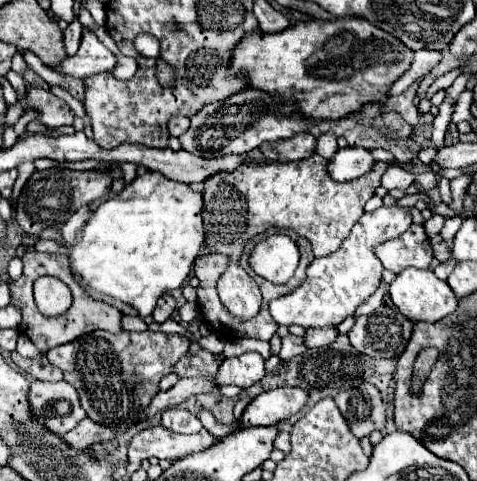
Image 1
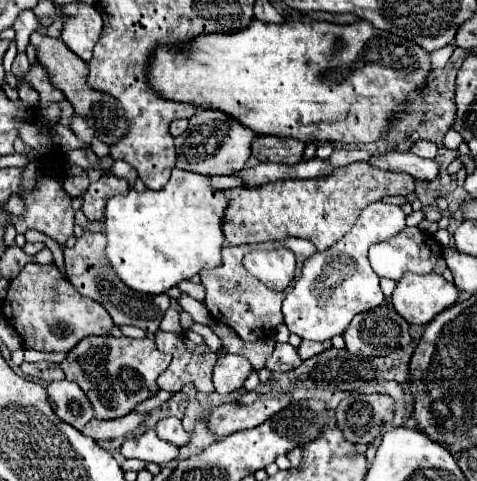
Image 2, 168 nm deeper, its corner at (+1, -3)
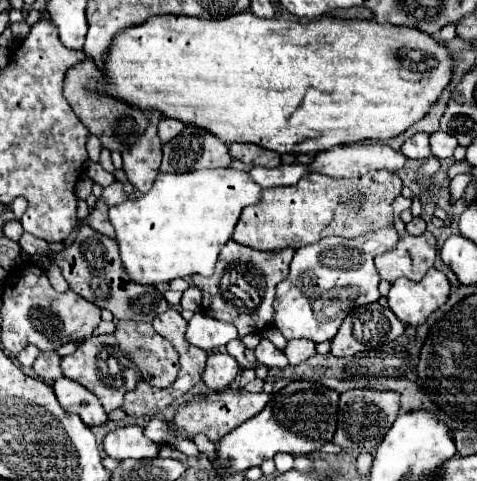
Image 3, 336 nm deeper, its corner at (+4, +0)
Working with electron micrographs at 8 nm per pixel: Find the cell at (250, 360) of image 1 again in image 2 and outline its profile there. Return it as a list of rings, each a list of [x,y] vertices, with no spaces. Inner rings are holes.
[[[235,354],[221,356],[213,368],[215,392],[225,396],[229,392],[239,390],[251,372],[253,366],[245,356],[235,356]]]

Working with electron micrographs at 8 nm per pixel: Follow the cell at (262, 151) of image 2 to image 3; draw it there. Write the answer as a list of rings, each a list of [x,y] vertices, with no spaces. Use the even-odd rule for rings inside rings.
[[[232,143],[228,147],[230,155],[236,161],[242,161],[246,165],[262,165],[262,167],[278,167],[280,165],[280,155],[274,151],[266,151],[258,145],[252,143]]]

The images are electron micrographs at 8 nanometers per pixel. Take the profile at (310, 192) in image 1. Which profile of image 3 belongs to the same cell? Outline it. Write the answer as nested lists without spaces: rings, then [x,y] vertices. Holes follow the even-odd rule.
[[[374,171],[354,179],[334,179],[310,173],[304,175],[296,187],[264,189],[262,201],[242,211],[232,239],[260,251],[278,251],[284,247],[298,249],[330,235],[354,239],[394,225],[392,203],[400,195],[400,189],[400,177],[390,171]]]

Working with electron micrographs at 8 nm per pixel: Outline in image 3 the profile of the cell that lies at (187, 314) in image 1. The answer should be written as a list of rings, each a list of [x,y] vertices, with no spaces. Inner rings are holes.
[[[194,313],[194,317],[188,321],[186,341],[194,347],[212,351],[216,347],[224,347],[232,339],[238,339],[238,331],[230,323],[218,321],[204,313]]]

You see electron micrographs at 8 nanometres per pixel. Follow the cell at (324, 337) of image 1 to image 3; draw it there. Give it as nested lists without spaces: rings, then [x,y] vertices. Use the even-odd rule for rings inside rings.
[[[292,339],[284,347],[284,355],[288,357],[288,361],[302,363],[302,361],[316,355],[316,345],[312,341],[306,341],[306,339]]]

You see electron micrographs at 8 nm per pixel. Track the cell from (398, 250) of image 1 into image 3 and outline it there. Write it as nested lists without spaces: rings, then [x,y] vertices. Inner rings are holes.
[[[426,231],[420,237],[406,235],[398,241],[396,249],[376,257],[376,269],[382,279],[394,283],[400,277],[420,281],[424,273],[434,265],[436,259],[436,237]]]

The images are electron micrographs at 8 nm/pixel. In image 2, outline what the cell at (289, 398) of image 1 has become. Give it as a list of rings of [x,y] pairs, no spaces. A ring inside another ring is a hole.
[[[267,392],[267,394],[261,394],[249,406],[223,404],[223,406],[215,408],[207,418],[207,426],[217,436],[227,436],[227,434],[233,434],[239,430],[249,430],[249,428],[255,428],[255,426],[267,422],[271,416],[275,416],[289,404],[291,404],[291,400],[287,394],[271,396]]]

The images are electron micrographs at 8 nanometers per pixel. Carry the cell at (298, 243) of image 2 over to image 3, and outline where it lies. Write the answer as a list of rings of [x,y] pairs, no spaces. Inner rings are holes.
[[[228,241],[222,251],[220,251],[220,257],[218,257],[218,263],[216,263],[216,271],[212,277],[198,277],[198,275],[192,275],[192,285],[196,285],[200,291],[202,291],[202,311],[208,313],[210,317],[214,319],[220,319],[220,321],[228,321],[232,325],[236,325],[238,329],[238,335],[244,337],[248,333],[260,333],[262,329],[266,329],[270,323],[272,323],[272,317],[274,317],[274,289],[276,289],[276,283],[282,281],[288,273],[288,267],[290,267],[290,261],[292,261],[292,255],[294,255],[294,249],[280,249],[280,251],[256,251],[256,249],[250,249],[250,247],[244,247],[244,245],[238,245],[236,241]],[[226,273],[232,273],[232,277],[236,277],[236,283],[234,285],[246,285],[246,301],[242,299],[234,299],[234,301],[228,301],[224,299],[224,291],[222,291],[222,277]]]

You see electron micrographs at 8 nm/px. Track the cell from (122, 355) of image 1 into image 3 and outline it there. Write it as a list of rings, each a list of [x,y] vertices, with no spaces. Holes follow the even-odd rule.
[[[106,335],[106,337],[90,337],[90,339],[86,339],[76,349],[76,353],[72,353],[68,357],[62,357],[62,373],[64,373],[64,377],[78,381],[88,391],[92,391],[100,399],[100,403],[104,405],[104,411],[106,413],[118,409],[122,405],[124,395],[130,389],[134,389],[134,385],[140,381],[138,369],[122,353],[122,349],[118,347],[118,343],[116,343],[116,339],[112,335]]]

